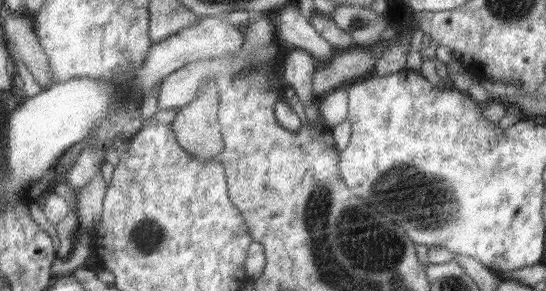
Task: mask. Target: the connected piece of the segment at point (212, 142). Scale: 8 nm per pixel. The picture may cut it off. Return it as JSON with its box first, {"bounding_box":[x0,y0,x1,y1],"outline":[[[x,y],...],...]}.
{"bounding_box":[173,85,225,160],"outline":[[[204,85],[199,96],[183,107],[173,122],[179,142],[201,160],[212,160],[225,148],[225,139],[219,132],[219,94],[216,85]]]}

